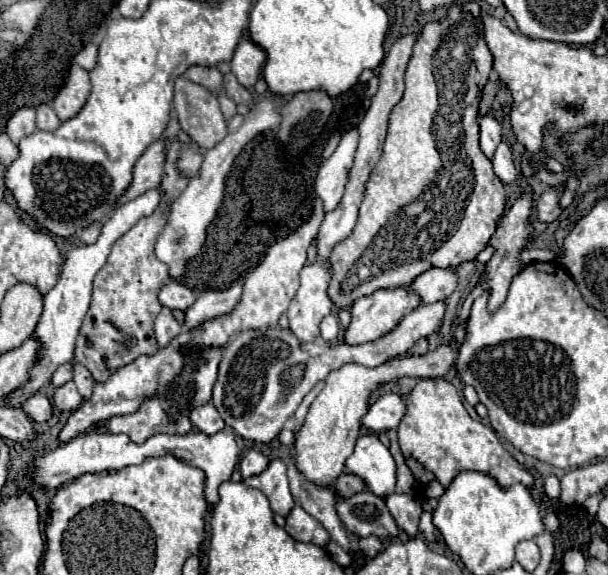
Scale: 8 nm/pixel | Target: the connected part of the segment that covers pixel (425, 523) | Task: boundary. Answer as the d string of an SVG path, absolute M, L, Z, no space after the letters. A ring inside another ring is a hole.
M422 511L418 527L420 527L420 533L422 533L428 541L436 541L436 535L434 535L434 525L432 525L432 513Z

